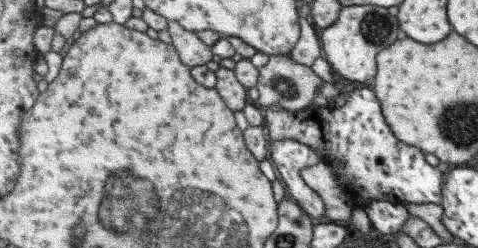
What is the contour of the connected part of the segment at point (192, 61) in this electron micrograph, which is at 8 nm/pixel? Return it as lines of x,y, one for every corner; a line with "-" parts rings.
173,21
166,22
166,31
171,40
170,44
183,65
191,68
205,65
211,61
210,48
199,41
196,33
184,30

